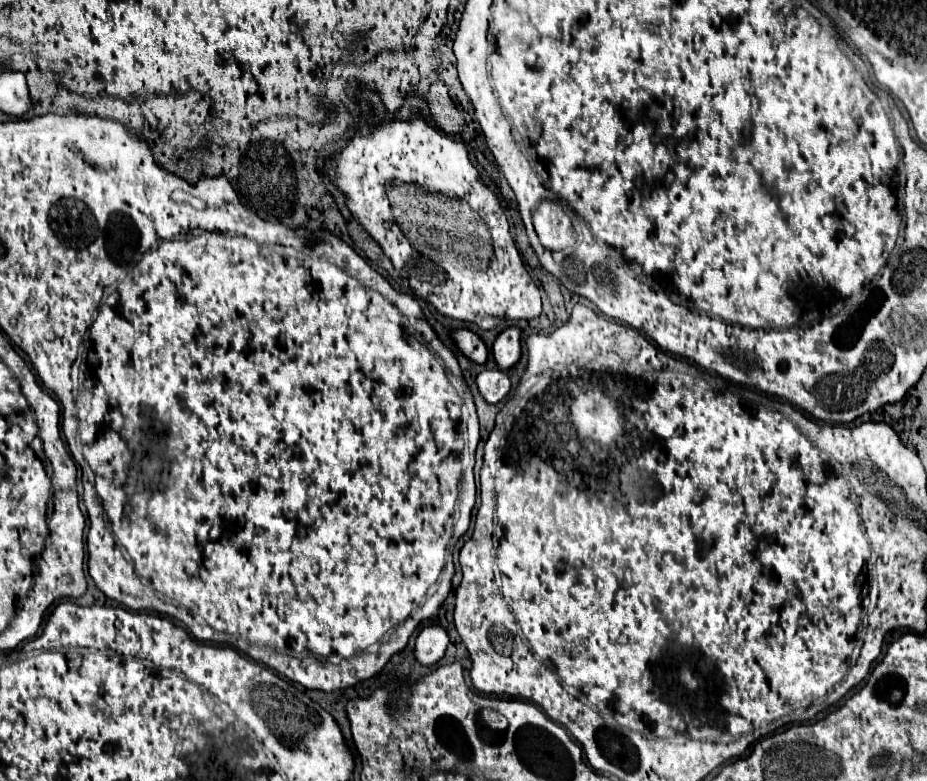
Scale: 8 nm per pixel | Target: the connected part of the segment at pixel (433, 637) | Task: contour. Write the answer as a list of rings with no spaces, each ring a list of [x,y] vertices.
[[[428,625],[420,631],[420,635],[416,639],[416,653],[414,655],[422,665],[432,665],[444,657],[448,643],[450,643],[450,637],[444,627]]]

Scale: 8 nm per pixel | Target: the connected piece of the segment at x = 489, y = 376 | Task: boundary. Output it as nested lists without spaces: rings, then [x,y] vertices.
[[[498,369],[482,371],[480,375],[476,375],[476,389],[488,405],[496,405],[508,395],[510,379],[506,373],[502,373]]]

